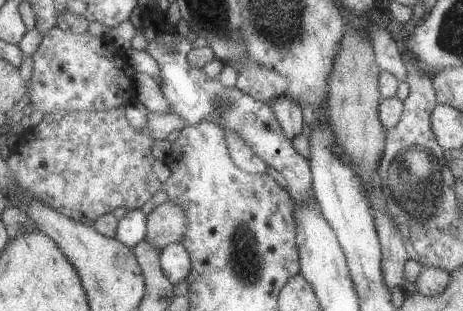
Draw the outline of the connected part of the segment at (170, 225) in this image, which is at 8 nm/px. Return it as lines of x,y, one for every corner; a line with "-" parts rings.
165,201
155,205
148,214
147,240
160,251
171,243
180,243
186,231
186,218
183,209
176,203

